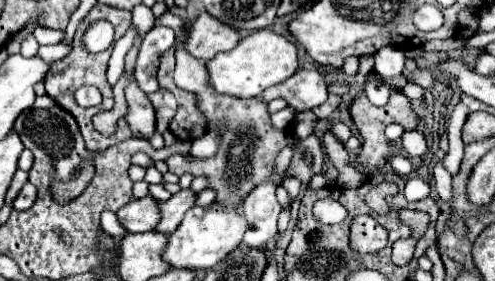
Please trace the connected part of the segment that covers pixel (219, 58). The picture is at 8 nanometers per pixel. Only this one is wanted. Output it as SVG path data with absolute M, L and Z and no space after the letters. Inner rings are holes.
M271 29L249 33L233 51L219 53L205 63L209 73L209 87L219 95L231 95L237 99L251 99L261 95L263 89L289 79L297 71L297 65L297 47Z

